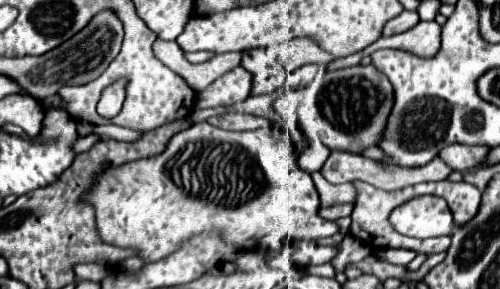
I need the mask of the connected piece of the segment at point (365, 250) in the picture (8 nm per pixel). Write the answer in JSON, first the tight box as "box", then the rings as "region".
{"box":[332,235,372,271],"region":[[[346,235],[338,247],[340,247],[340,253],[332,259],[332,265],[336,271],[344,271],[344,267],[348,263],[362,261],[364,257],[368,257],[372,253],[370,245],[366,245],[362,239],[356,239],[352,235]]]}

